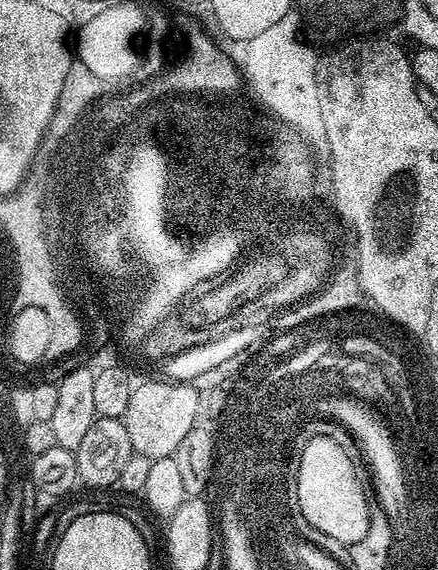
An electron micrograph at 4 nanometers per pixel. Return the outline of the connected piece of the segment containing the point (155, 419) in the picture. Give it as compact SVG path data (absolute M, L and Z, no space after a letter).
M171 380L144 382L133 385L130 404L124 413L126 432L130 432L130 444L137 455L149 460L171 458L178 444L197 425L199 416L200 391L192 384L177 384Z

